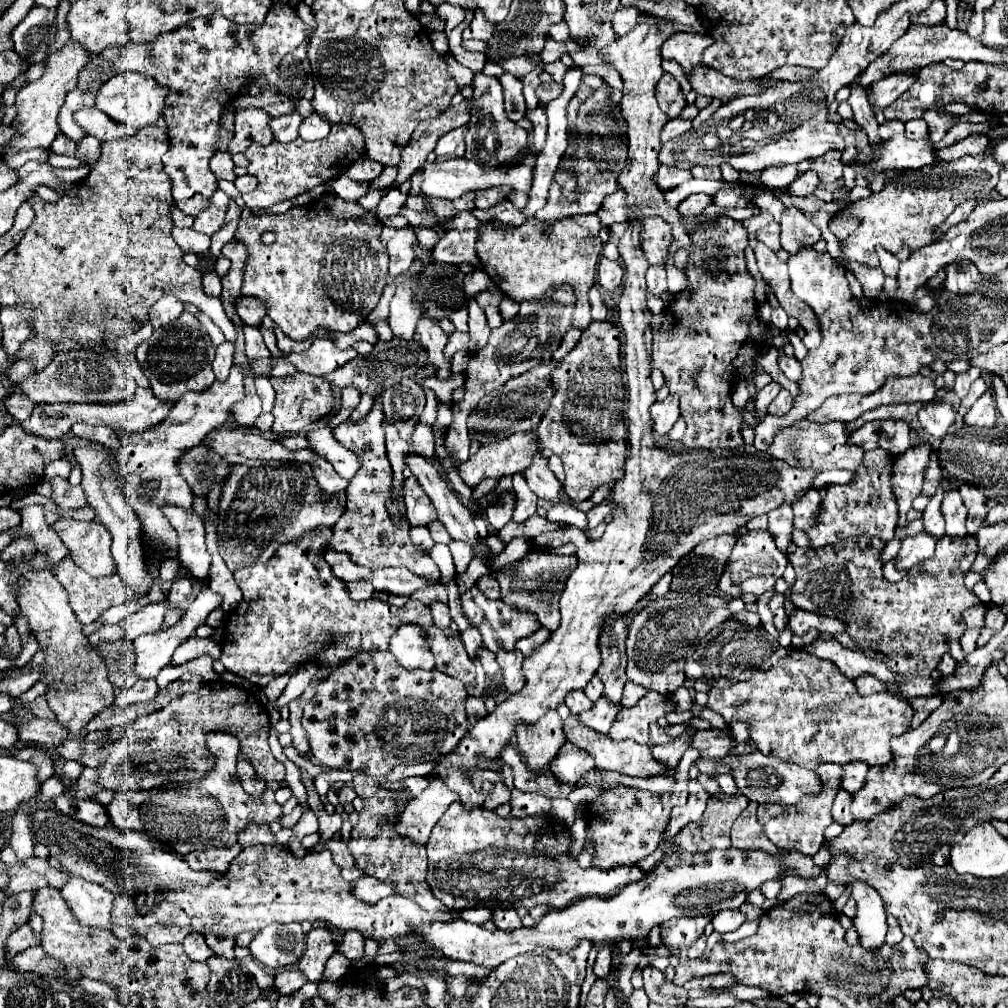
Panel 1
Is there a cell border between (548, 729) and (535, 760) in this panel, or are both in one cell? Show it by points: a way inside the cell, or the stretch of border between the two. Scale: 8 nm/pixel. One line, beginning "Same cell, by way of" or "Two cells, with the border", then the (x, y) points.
Same cell, by way of (540, 744)

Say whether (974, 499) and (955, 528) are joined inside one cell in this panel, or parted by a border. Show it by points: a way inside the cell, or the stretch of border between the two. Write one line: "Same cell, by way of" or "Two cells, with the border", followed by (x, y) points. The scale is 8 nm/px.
Two cells, with the border (957, 491), (960, 493), (961, 499), (963, 500), (963, 503), (965, 504), (965, 507), (968, 511), (968, 515), (965, 521), (967, 534)

